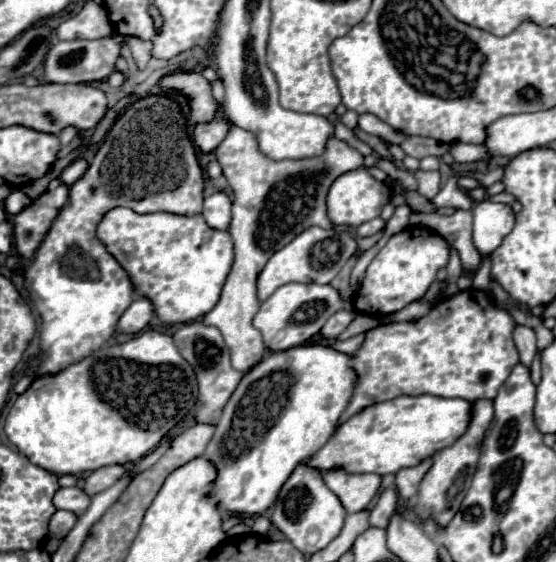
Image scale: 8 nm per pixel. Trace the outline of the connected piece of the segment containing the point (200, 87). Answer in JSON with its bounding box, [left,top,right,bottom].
[160,73,218,123]

